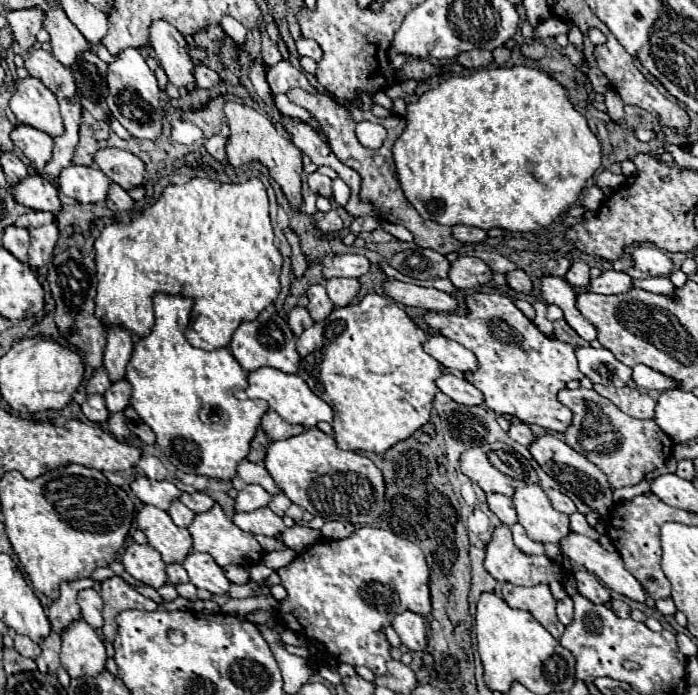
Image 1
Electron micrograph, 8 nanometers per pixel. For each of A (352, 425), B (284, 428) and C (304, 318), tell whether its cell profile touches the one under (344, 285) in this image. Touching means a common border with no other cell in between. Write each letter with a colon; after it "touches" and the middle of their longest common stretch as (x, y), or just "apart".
A: touches (343, 305)
B: apart
C: apart

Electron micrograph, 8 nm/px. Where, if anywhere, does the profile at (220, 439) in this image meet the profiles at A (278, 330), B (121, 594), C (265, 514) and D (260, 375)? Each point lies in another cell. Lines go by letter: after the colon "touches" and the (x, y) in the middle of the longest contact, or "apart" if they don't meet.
A: touches (236, 359)
B: apart
C: apart
D: touches (248, 398)

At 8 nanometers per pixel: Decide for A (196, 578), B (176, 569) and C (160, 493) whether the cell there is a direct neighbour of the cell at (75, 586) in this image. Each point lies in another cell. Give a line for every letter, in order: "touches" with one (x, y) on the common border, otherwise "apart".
A: apart
B: apart
C: apart

